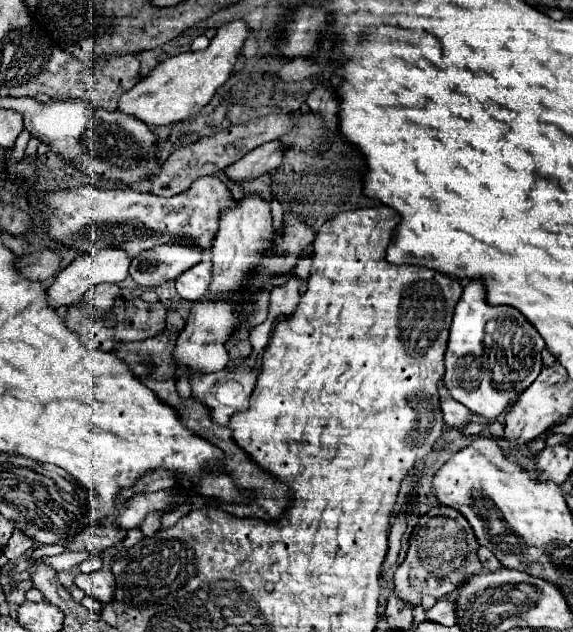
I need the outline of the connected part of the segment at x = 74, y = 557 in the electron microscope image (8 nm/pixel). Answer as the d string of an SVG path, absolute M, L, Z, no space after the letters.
M65 550L63 554L57 554L57 556L51 556L51 558L43 558L45 566L53 566L55 572L69 572L69 570L75 570L83 560L89 558L89 552L69 552Z

